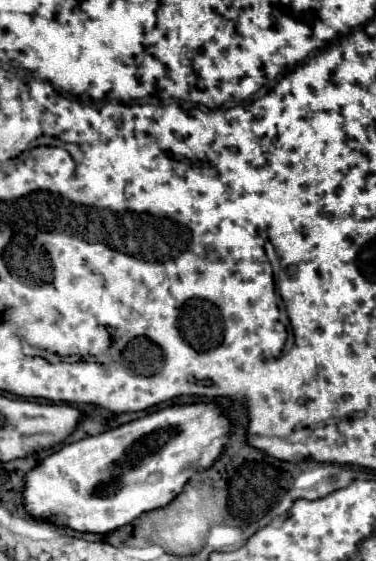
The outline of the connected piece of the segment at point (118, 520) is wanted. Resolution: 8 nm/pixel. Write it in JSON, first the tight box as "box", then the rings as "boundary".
{"box":[26,403,232,533],"boundary":[[[184,403],[158,409],[96,437],[86,437],[82,441],[62,445],[58,451],[40,461],[30,473],[26,473],[26,511],[36,519],[46,519],[54,525],[70,527],[82,533],[114,531],[134,521],[144,511],[166,507],[194,473],[210,469],[214,459],[218,459],[218,455],[222,455],[226,449],[226,443],[230,441],[230,429],[232,421],[218,403]]]}

